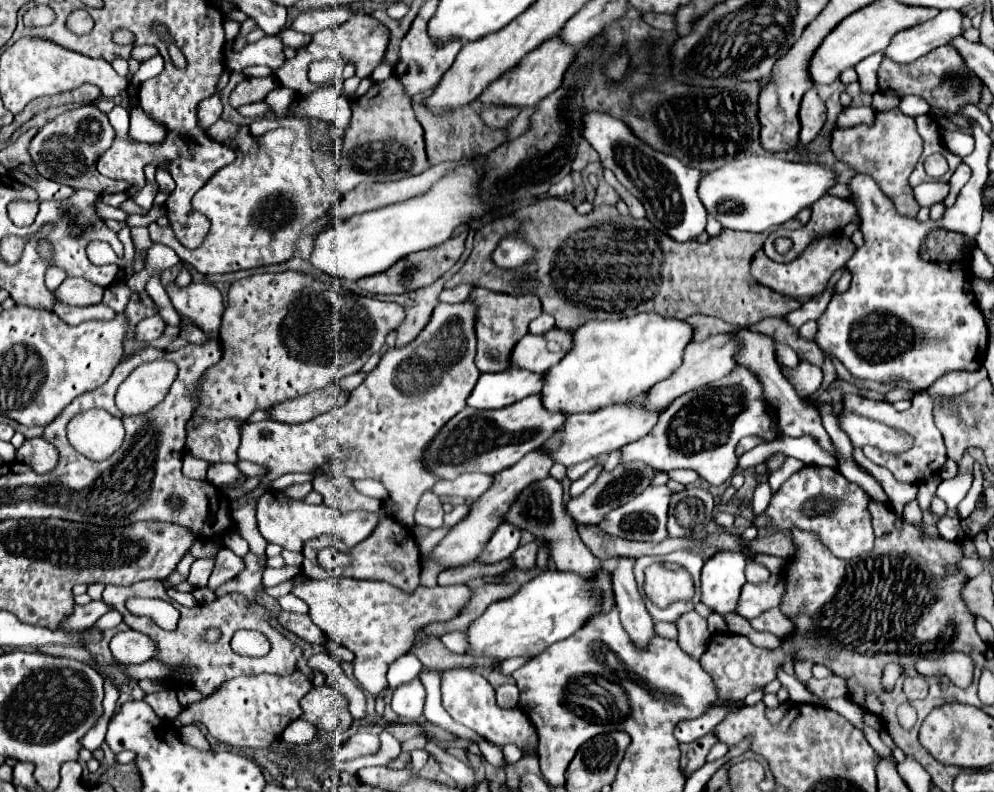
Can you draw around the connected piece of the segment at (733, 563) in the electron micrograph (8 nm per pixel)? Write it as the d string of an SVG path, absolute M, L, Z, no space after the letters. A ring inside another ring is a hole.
M721 552L709 558L701 570L701 602L713 612L737 614L737 602L745 580L747 558L739 552Z

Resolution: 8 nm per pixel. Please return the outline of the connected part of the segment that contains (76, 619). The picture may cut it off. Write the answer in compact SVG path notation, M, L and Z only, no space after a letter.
M93 600L89 604L85 604L85 606L75 606L75 612L63 622L63 626L69 628L69 630L73 630L73 628L89 628L109 610L111 610L111 606L105 604L103 600Z

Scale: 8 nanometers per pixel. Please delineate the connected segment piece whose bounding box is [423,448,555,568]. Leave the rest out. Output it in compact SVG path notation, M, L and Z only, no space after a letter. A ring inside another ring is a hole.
M539 448L535 452L529 452L527 456L523 456L523 460L519 460L515 466L499 472L495 476L495 484L481 496L475 500L475 504L471 506L471 512L467 516L467 520L461 520L457 526L453 526L447 536L443 538L443 542L433 550L433 554L423 556L423 562L427 560L437 560L441 564L445 564L445 568L457 568L457 566L465 566L471 564L475 560L475 556L485 548L487 540L491 538L491 532L501 524L499 516L503 512L507 512L507 508L515 502L515 496L527 488L527 484L535 482L535 480L543 480L549 476L551 466L555 464L555 460L551 458L551 454L545 448Z

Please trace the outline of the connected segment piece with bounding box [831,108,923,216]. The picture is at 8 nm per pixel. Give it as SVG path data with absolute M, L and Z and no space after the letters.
M899 108L875 112L873 124L859 124L853 128L835 128L831 132L831 150L839 160L851 164L857 172L871 176L877 186L893 200L903 216L917 216L919 204L909 186L909 176L923 152L923 140L917 134L915 120L905 116Z

